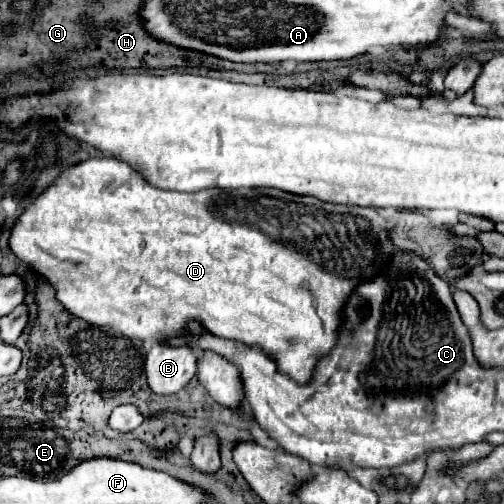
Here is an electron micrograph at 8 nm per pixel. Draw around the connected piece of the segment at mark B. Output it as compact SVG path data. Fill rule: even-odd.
M152 343L146 351L144 371L154 393L176 393L196 375L196 353L186 345L172 347L166 343Z

